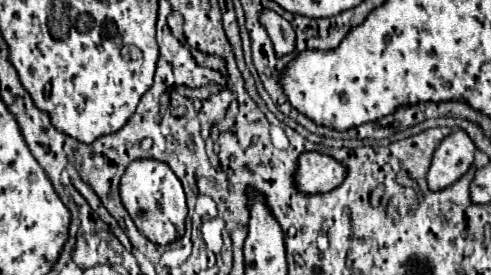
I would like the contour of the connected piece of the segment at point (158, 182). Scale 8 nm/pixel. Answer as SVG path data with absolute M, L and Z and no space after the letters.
M134 160L122 180L120 180L120 198L136 228L154 244L170 244L184 234L186 222L186 196L182 182L176 178L172 168L160 160Z

